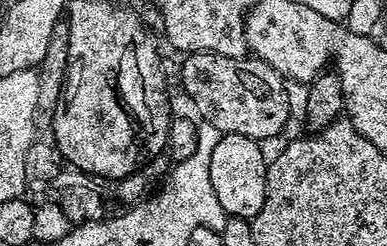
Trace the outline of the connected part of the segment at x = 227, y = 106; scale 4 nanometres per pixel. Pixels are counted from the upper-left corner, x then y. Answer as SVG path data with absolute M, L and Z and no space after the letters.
M190 52L182 60L185 61L181 64L181 84L204 123L215 126L223 134L243 134L258 142L266 142L284 130L289 120L287 84L274 68L267 66L267 62L256 58L227 58L218 52Z

